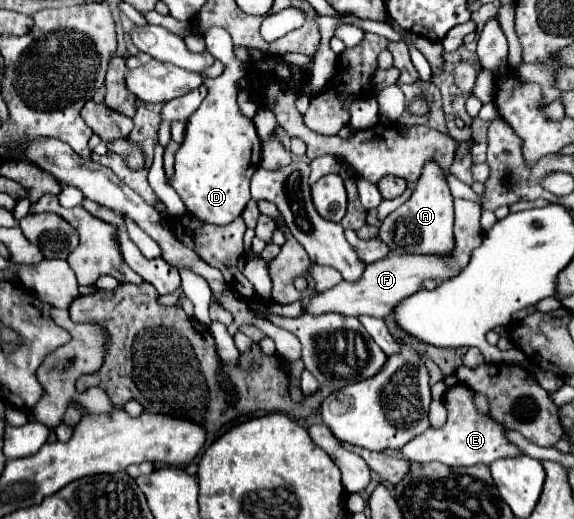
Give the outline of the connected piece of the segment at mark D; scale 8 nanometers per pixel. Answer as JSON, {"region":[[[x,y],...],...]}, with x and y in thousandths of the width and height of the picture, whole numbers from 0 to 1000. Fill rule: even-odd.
{"region":[[[364,54],[364,62],[357,66],[357,85],[361,85],[361,100],[375,104],[375,112],[382,119],[389,119],[389,143],[382,150],[357,150],[354,154],[354,162],[364,170],[364,181],[322,239],[322,266],[315,274],[315,285],[305,297],[305,320],[301,320],[305,335],[298,347],[291,347],[291,355],[319,385],[326,412],[343,420],[347,428],[354,428],[354,432],[399,432],[413,416],[420,416],[430,389],[437,385],[434,347],[437,347],[441,331],[451,324],[455,270],[448,262],[441,231],[423,224],[416,204],[413,204],[413,154],[427,150],[434,143],[434,123],[420,119],[406,104],[406,85],[399,77],[399,66],[389,54]]]}

